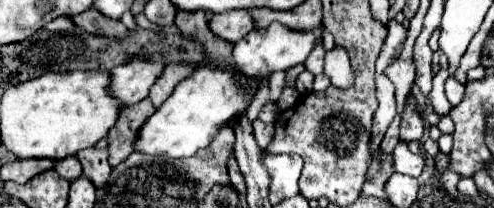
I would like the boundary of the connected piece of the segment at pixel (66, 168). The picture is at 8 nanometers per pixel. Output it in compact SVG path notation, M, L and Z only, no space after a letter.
M65 157L65 159L57 161L55 171L67 181L75 181L75 179L81 177L81 165L79 165L77 157Z

